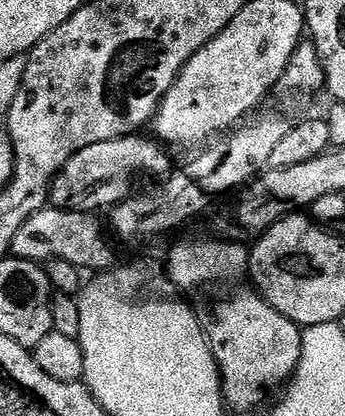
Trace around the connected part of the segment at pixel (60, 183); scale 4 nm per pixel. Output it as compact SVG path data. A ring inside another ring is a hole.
M141 132L125 134L122 138L103 140L103 144L91 144L91 148L75 152L75 156L71 156L53 177L53 187L49 190L52 209L80 214L93 214L97 210L105 212L125 201L125 178L131 178L135 173L164 175L170 166L168 156L161 151L162 143L156 137L144 138L143 135Z

